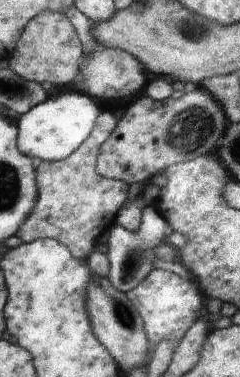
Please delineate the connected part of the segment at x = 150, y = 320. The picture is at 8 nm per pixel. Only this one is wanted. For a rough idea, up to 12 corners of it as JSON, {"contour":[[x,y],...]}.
{"contour":[[163,268],[126,292],[144,320],[149,352],[177,346],[201,296]]}

